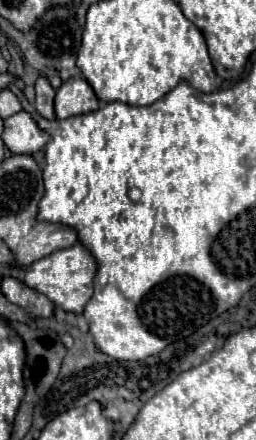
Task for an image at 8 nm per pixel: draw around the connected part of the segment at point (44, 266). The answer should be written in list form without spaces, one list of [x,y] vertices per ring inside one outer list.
[[[75,244],[71,248],[65,250],[57,250],[37,262],[33,262],[23,276],[23,282],[37,290],[39,294],[45,294],[55,306],[63,308],[65,312],[75,312],[81,314],[87,300],[93,294],[93,276],[97,272],[97,262],[95,258],[87,252],[87,248],[83,248],[81,244]]]

